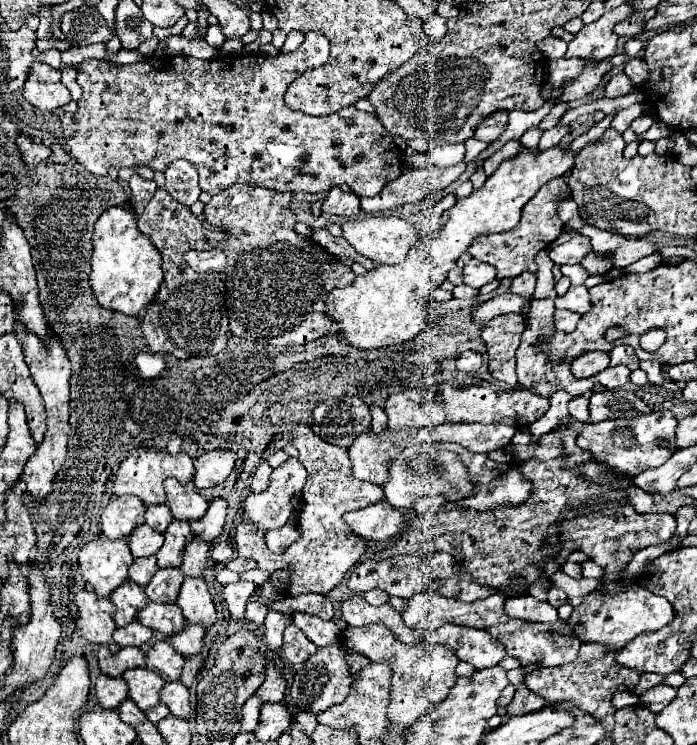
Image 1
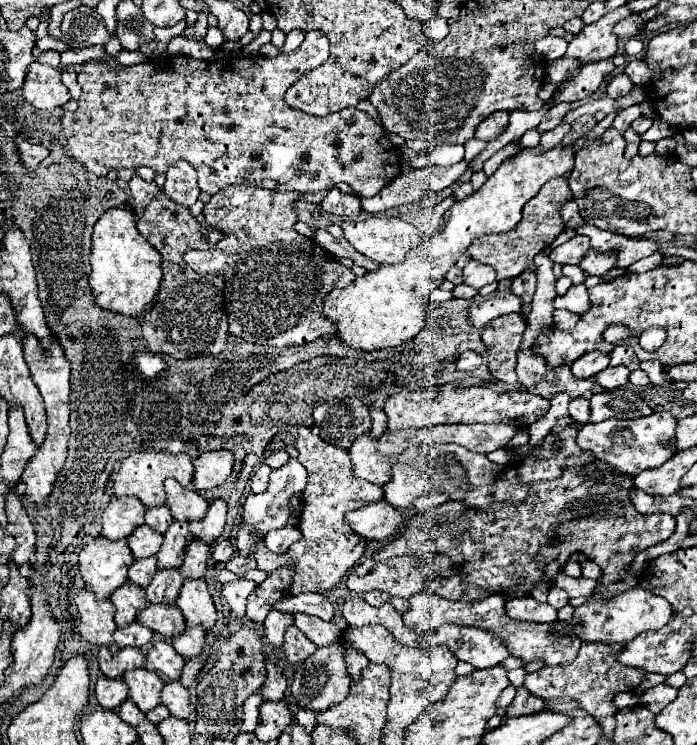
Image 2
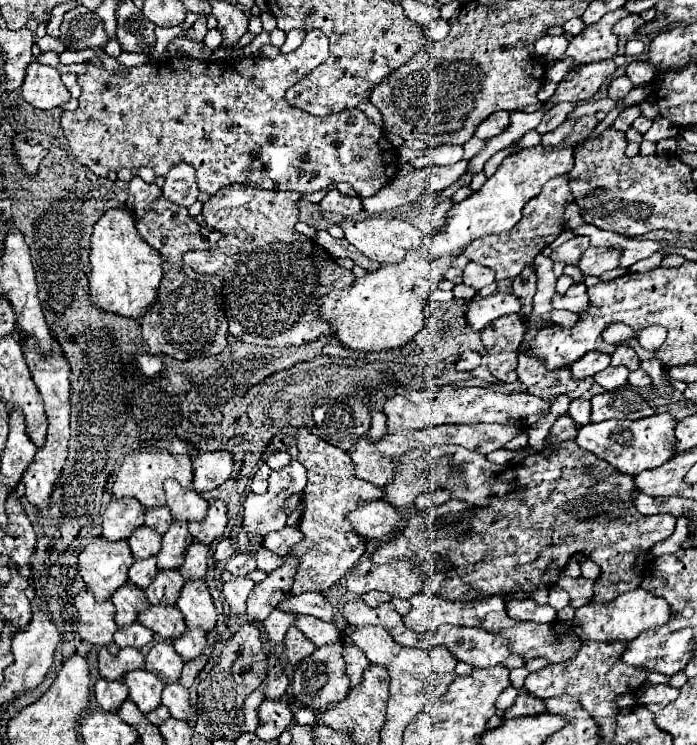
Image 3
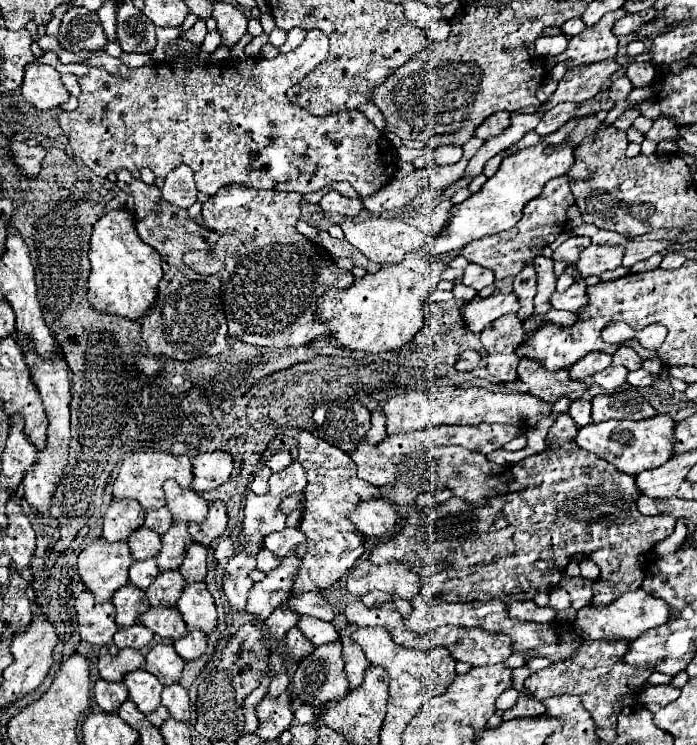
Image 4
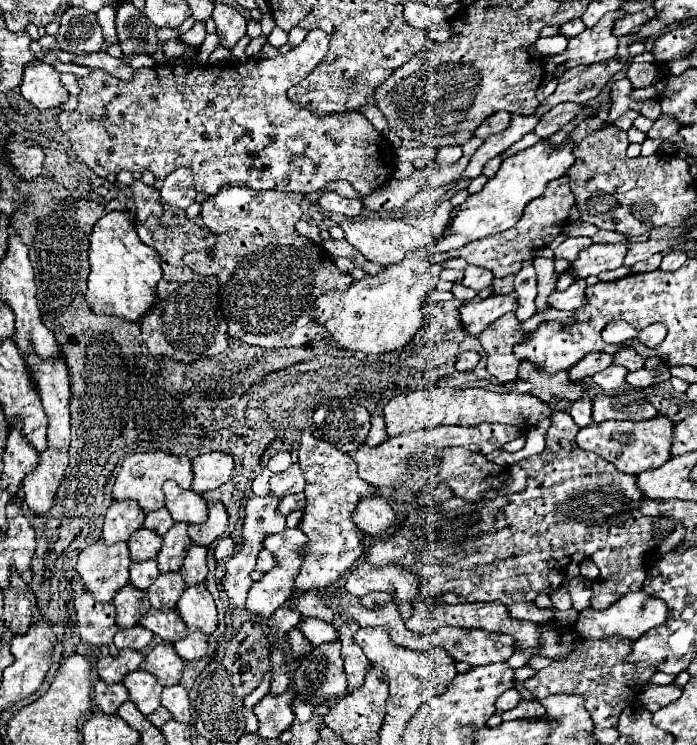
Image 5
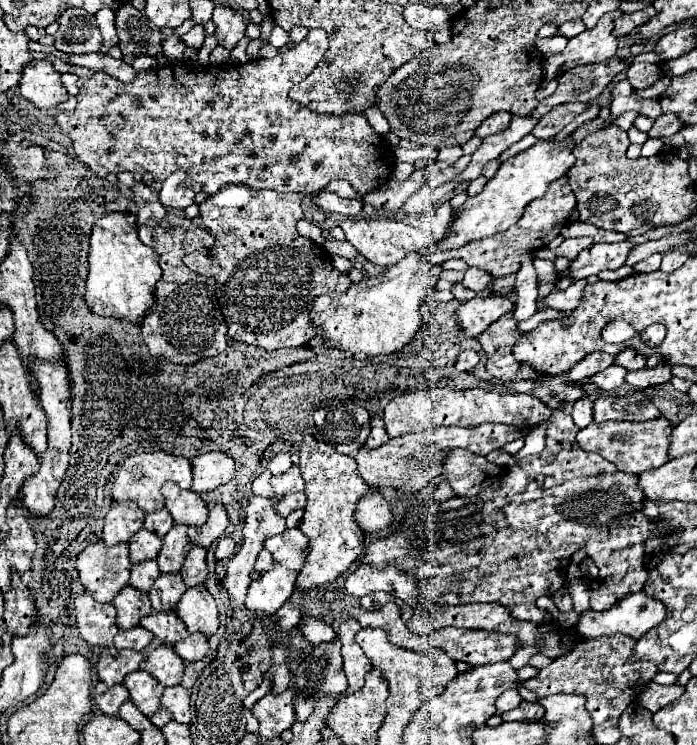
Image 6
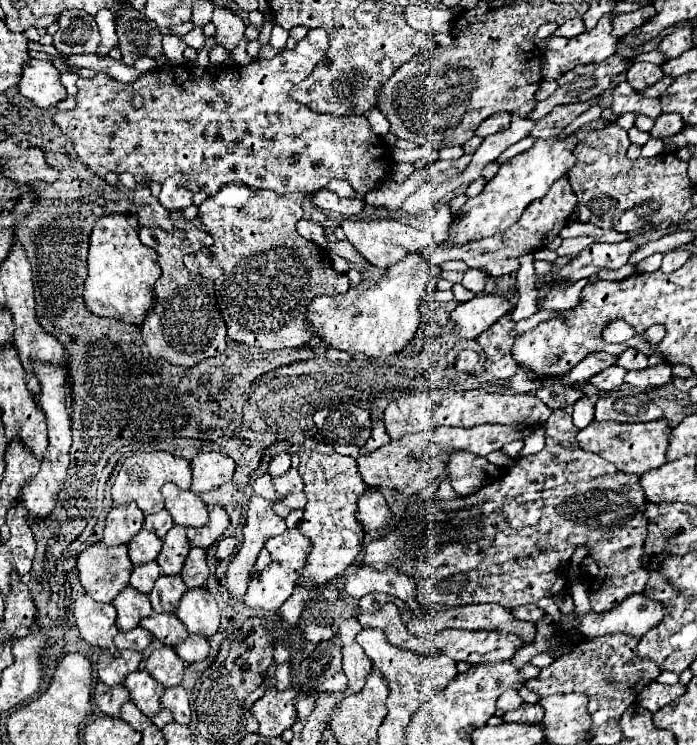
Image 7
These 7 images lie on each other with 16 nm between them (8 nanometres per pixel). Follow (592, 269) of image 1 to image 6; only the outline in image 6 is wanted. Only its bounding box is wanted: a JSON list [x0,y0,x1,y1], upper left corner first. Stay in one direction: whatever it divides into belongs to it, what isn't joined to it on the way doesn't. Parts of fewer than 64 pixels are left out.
[554,240,634,282]

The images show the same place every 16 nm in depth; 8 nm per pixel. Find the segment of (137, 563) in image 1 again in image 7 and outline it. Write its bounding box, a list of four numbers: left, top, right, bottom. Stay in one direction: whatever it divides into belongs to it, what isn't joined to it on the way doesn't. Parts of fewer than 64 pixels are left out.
[130,562,160,594]

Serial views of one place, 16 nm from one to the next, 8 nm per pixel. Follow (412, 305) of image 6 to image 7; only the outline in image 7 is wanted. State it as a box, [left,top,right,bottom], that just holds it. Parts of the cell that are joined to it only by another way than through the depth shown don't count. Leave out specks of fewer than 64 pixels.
[306,252,438,356]

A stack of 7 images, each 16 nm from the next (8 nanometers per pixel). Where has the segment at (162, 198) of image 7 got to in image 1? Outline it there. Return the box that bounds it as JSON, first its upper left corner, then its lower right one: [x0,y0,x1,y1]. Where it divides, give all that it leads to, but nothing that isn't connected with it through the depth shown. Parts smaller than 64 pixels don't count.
[163,160,200,206]

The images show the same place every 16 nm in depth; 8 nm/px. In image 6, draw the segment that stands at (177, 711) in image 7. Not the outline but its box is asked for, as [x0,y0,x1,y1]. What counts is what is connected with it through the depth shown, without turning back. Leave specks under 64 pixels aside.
[162,686,190,724]

